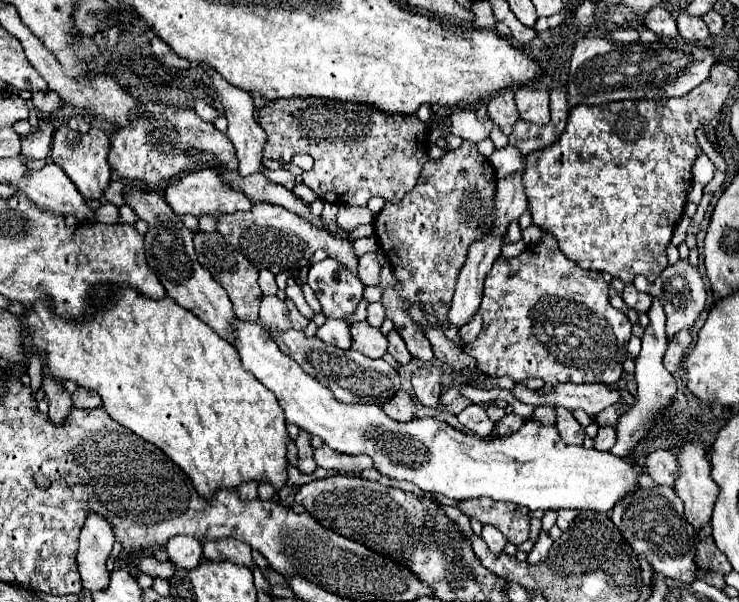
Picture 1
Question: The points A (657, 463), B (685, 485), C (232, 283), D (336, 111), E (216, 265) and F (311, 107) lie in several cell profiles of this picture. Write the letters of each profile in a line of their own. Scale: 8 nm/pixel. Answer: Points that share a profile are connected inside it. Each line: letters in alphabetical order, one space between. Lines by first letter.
A
B
C E
D F

